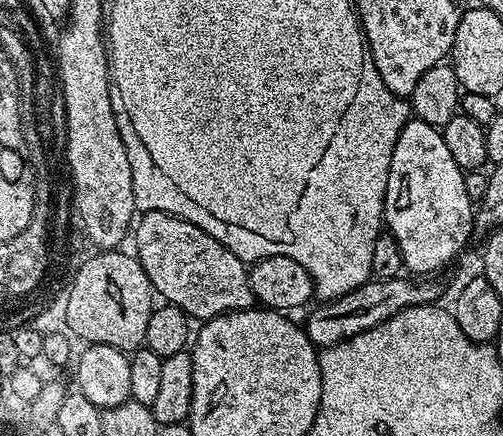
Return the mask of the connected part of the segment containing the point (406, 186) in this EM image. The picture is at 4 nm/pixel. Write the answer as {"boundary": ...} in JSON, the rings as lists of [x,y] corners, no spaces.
{"boundary":[[[418,118],[408,119],[395,143],[389,166],[387,193],[383,199],[385,228],[403,255],[403,267],[408,273],[439,272],[459,256],[459,251],[471,236],[471,208],[473,201],[465,190],[464,169],[453,162],[449,146],[445,146],[442,131]]]}

